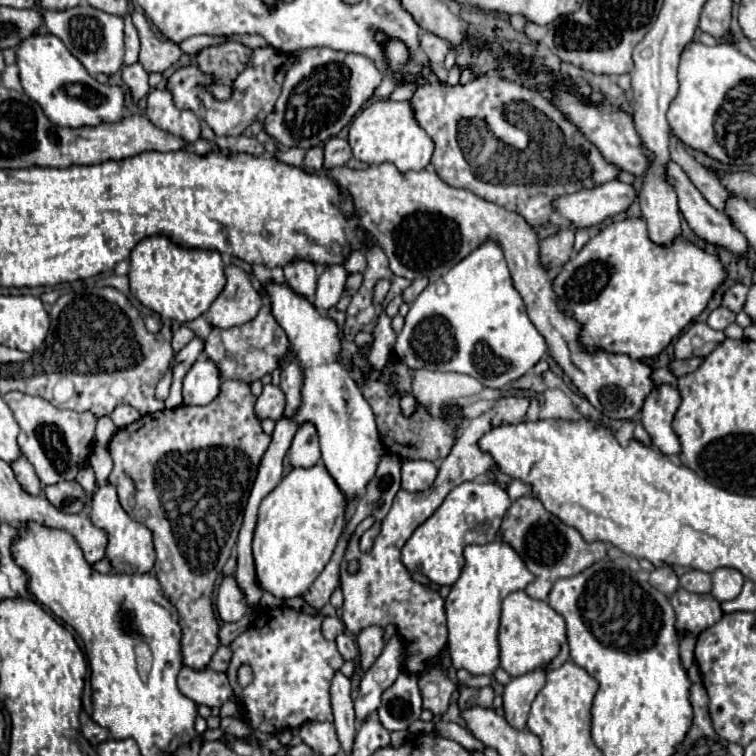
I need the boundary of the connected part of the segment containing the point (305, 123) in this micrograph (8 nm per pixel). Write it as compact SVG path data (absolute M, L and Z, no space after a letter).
M305 48L295 52L295 62L289 66L279 100L275 104L275 110L265 118L265 132L279 140L287 148L303 148L309 150L313 146L319 146L327 142L329 138L337 136L347 124L351 124L353 116L361 110L361 106L373 96L375 88L381 84L383 74L375 66L373 60L369 60L363 54L351 54L351 52L337 52L331 48Z

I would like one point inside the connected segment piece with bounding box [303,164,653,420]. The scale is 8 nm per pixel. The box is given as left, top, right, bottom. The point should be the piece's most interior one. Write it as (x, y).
(424, 226)

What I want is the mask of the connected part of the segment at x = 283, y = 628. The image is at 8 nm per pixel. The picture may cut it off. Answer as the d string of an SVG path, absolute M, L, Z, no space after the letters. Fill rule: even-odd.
M277 606L271 610L263 610L259 618L231 642L233 660L229 664L227 676L233 684L233 690L237 692L237 698L243 704L245 710L245 722L251 730L261 730L269 734L277 734L287 728L297 728L297 724L303 724L305 720L329 720L329 688L335 672L341 670L343 658L337 652L337 644L329 642L321 634L321 622L325 614L305 614L301 610L293 610L289 606ZM249 664L253 670L253 682L249 686L239 686L237 682L237 670L239 666Z

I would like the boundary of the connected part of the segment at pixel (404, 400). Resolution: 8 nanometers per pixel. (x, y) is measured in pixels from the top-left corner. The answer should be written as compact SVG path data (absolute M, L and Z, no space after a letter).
M401 394L401 412L403 412L403 416L411 418L411 416L417 412L417 408L419 408L419 404L417 404L415 396L411 396L411 394Z

